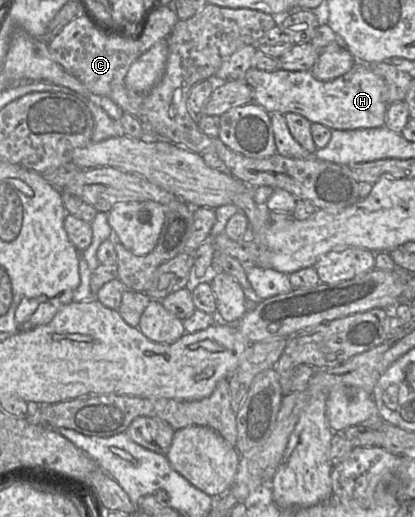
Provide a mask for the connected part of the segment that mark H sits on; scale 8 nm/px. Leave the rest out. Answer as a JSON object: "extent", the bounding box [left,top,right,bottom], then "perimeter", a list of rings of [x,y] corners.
{"extent":[244,62,388,130],"perimeter":[[[356,62],[344,75],[331,81],[317,79],[311,71],[288,71],[279,69],[276,71],[262,71],[255,68],[248,70],[244,78],[253,92],[253,101],[263,107],[268,113],[288,112],[300,114],[311,123],[320,123],[331,130],[353,130],[378,128],[385,125],[386,110],[388,107],[388,89],[384,79],[375,74],[369,65]]]}

